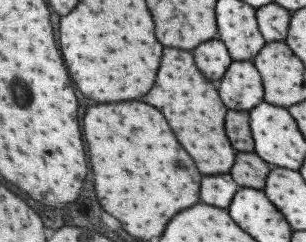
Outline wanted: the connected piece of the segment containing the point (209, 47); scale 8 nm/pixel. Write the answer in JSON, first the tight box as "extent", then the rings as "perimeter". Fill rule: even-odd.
{"extent":[193,39,231,79],"perimeter":[[[211,39],[211,41],[205,41],[205,43],[197,45],[193,49],[193,59],[195,59],[197,69],[207,79],[219,79],[225,73],[227,65],[231,63],[223,43],[217,41],[217,39]]]}

